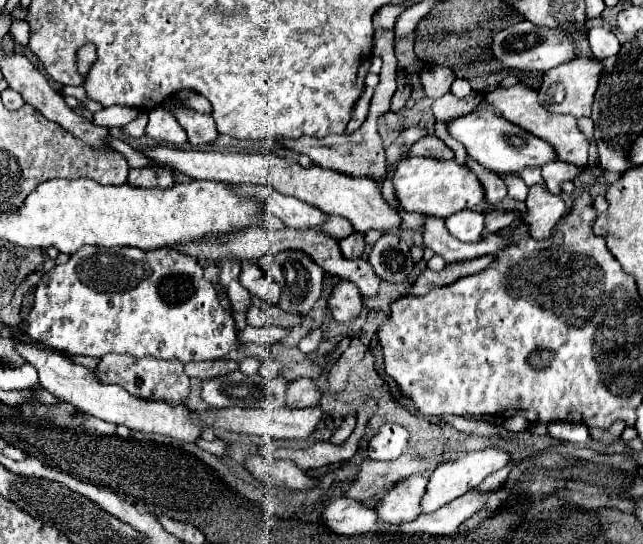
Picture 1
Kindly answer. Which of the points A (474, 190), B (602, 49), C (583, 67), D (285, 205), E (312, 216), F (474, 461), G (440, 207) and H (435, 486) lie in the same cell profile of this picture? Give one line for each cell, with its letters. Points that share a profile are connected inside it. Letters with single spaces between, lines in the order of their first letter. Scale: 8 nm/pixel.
A G
B
C
D E
F H

